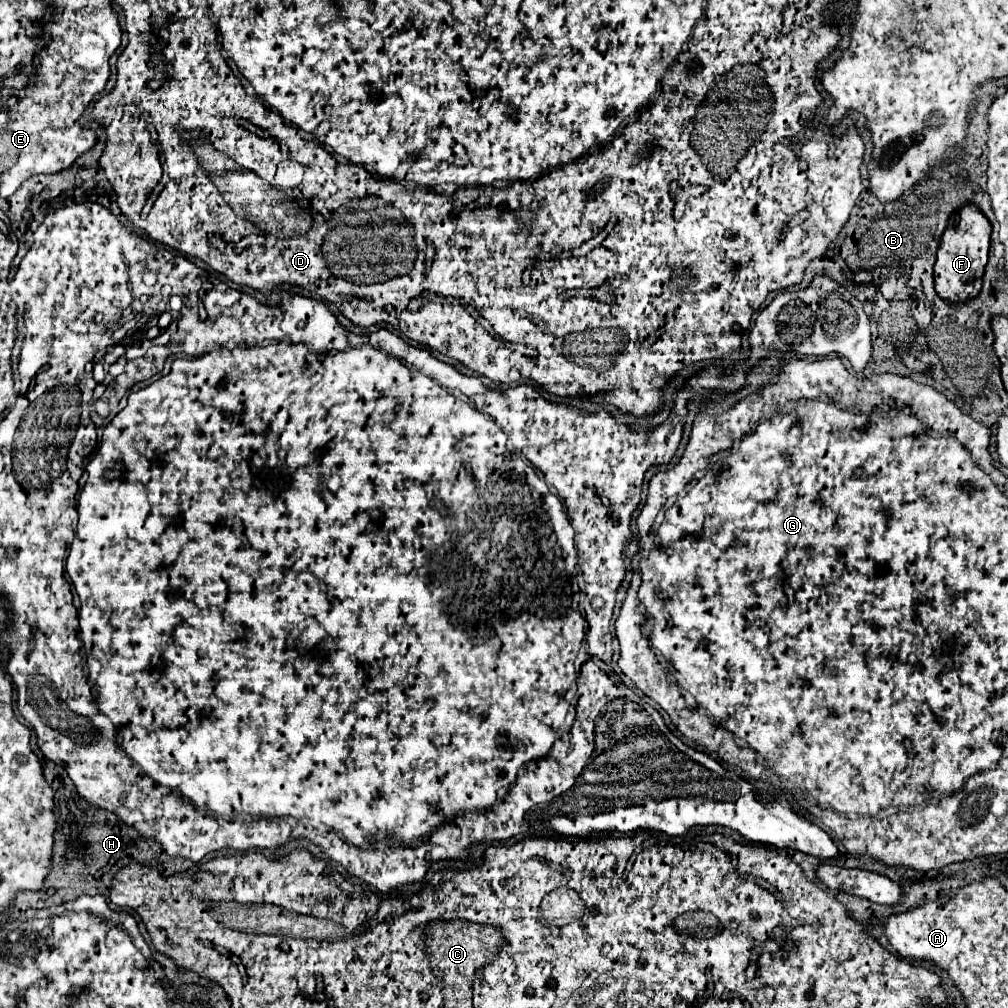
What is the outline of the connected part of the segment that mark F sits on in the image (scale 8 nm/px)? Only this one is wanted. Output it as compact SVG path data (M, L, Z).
M965 203L957 211L957 221L949 221L937 249L935 289L941 297L945 297L947 301L967 301L969 297L975 297L979 293L981 277L989 257L989 237L991 237L989 219L973 203Z

